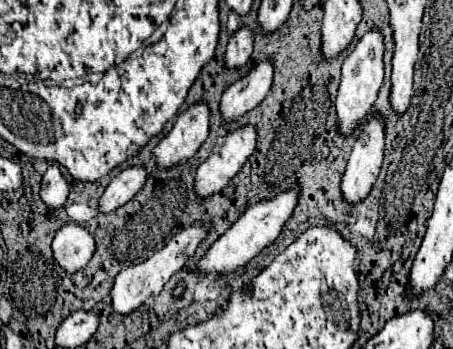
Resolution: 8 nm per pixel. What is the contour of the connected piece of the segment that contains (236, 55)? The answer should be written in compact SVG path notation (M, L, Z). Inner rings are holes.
M241 27L229 39L227 53L225 53L225 65L227 67L241 67L249 61L251 53L253 53L253 31L249 27Z

